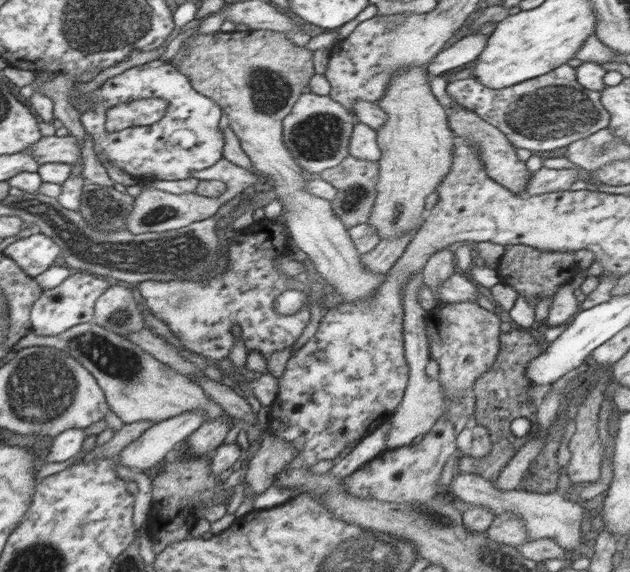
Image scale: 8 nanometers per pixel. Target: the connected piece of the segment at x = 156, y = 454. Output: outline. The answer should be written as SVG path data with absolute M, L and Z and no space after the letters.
M187 411L183 415L154 423L120 452L120 464L136 472L155 466L177 443L185 441L203 422L203 411Z

